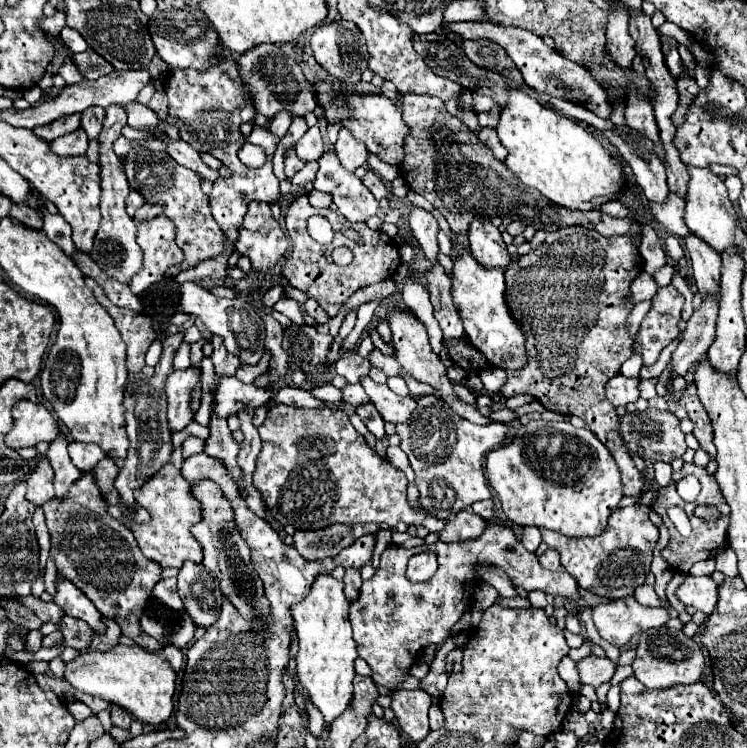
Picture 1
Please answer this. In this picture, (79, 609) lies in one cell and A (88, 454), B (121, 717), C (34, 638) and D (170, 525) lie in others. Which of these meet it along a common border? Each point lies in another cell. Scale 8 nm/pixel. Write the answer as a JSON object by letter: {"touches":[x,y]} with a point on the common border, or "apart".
{"A":"apart","B":"apart","C":"apart","D":"apart"}

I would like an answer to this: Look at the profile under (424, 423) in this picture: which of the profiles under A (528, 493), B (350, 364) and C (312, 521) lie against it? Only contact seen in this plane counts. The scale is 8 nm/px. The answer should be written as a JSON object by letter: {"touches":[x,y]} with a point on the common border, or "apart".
{"A":{"touches":[484,468]},"B":"apart","C":{"touches":[432,515]}}

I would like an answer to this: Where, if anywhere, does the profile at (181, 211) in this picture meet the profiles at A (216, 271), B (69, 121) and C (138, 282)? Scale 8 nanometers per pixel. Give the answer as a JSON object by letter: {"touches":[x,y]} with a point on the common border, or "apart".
{"A":{"touches":[197,264]},"B":"apart","C":{"touches":[175,242]}}

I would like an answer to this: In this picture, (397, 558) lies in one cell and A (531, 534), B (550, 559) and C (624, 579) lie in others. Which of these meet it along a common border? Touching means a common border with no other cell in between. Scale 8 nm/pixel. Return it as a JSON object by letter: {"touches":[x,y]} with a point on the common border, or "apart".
{"A":{"touches":[526,548]},"B":{"touches":[546,568]},"C":{"touches":[571,576]}}

